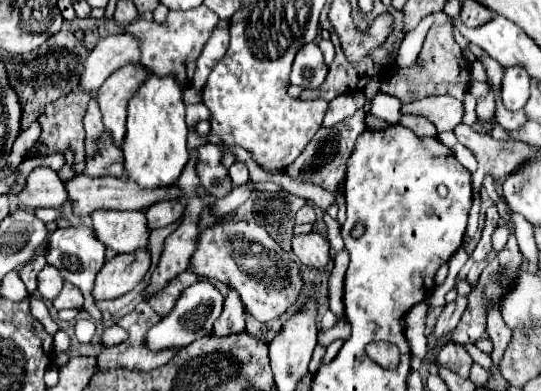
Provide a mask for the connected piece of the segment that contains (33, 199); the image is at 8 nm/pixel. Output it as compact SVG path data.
M38 167L28 175L26 187L18 193L18 199L28 209L62 207L68 201L63 182L48 167Z

